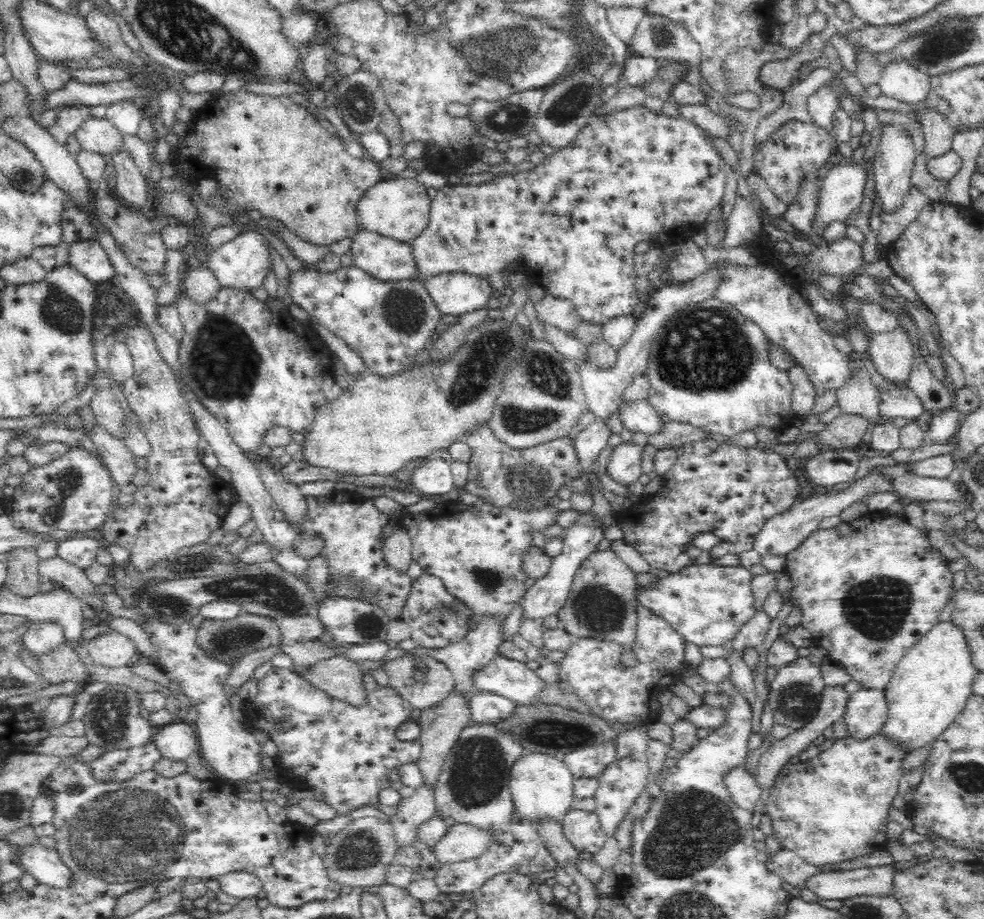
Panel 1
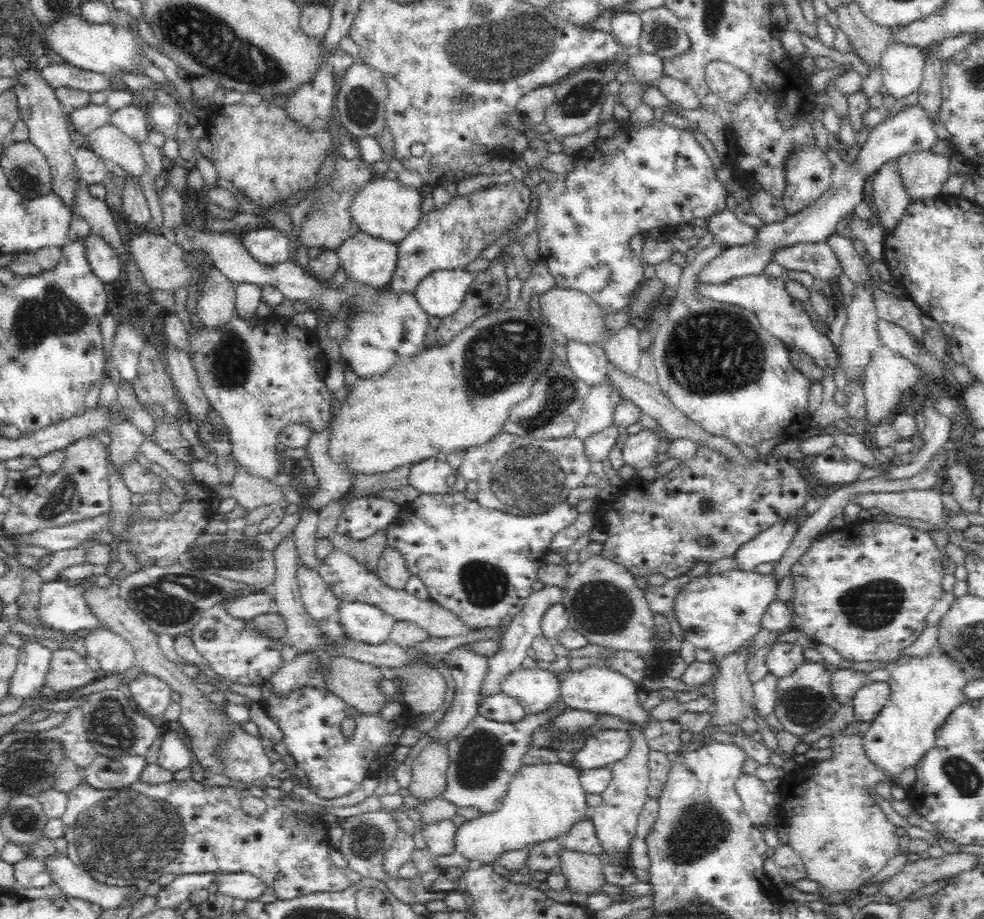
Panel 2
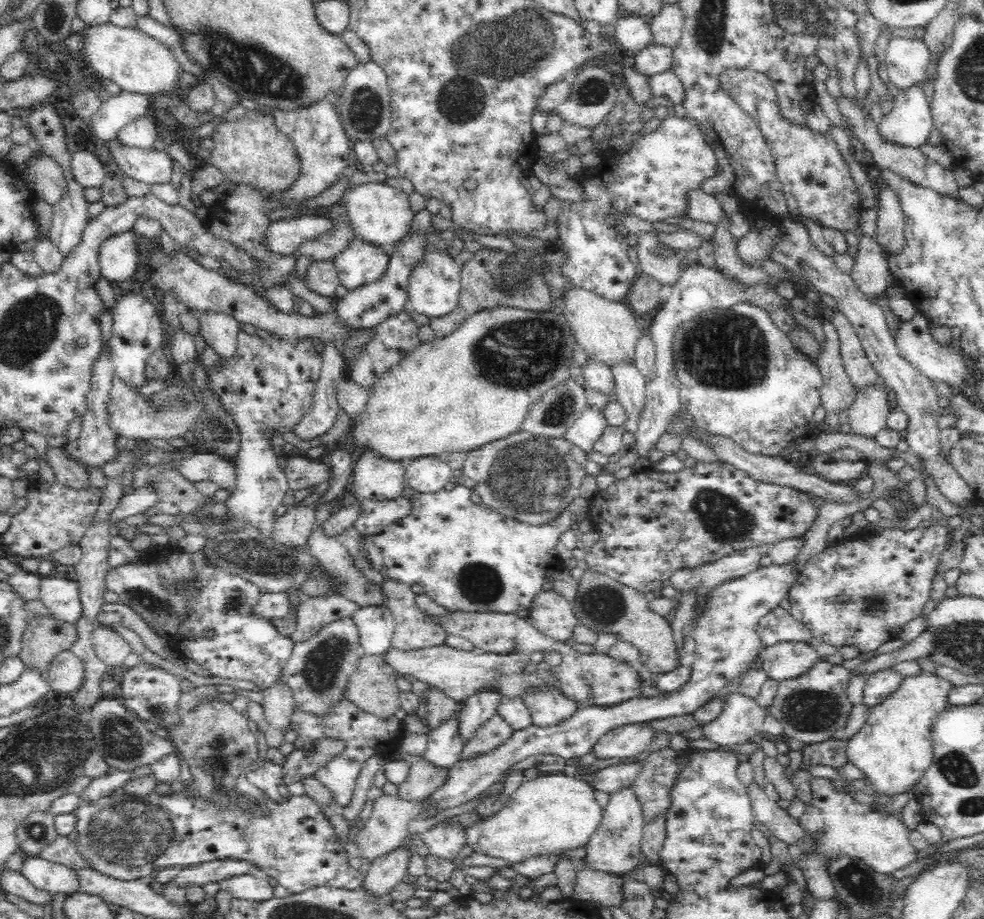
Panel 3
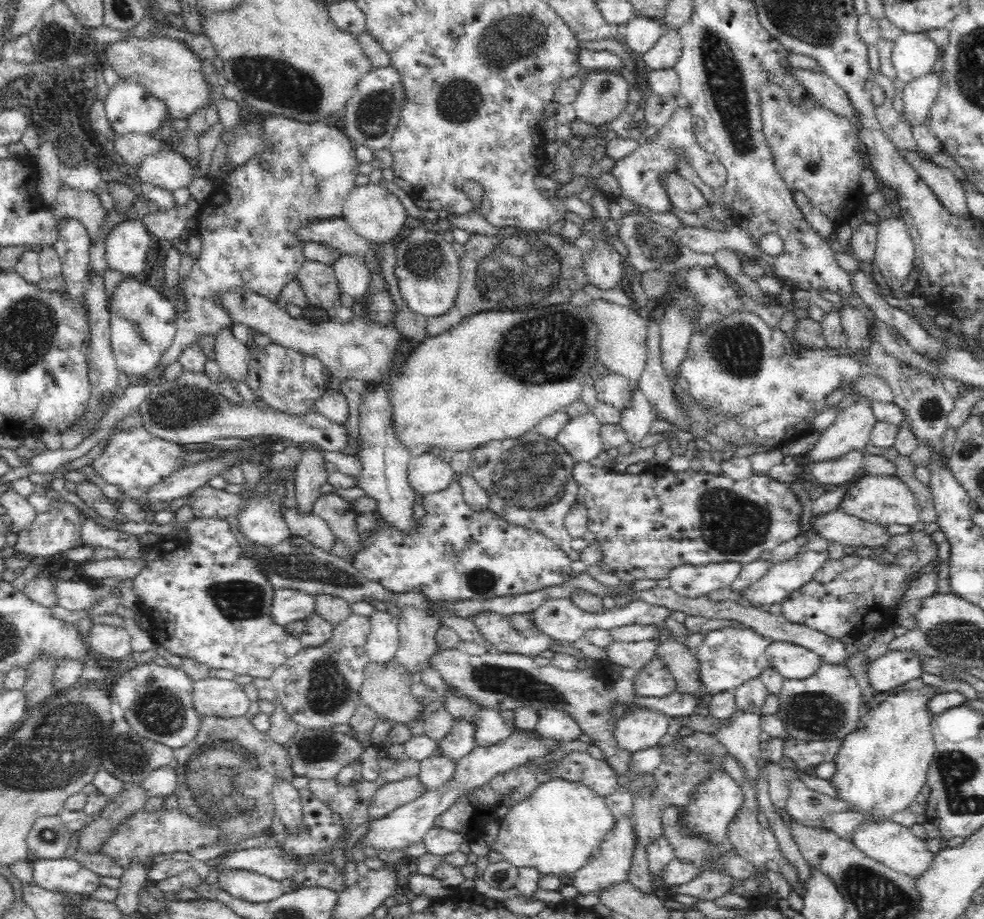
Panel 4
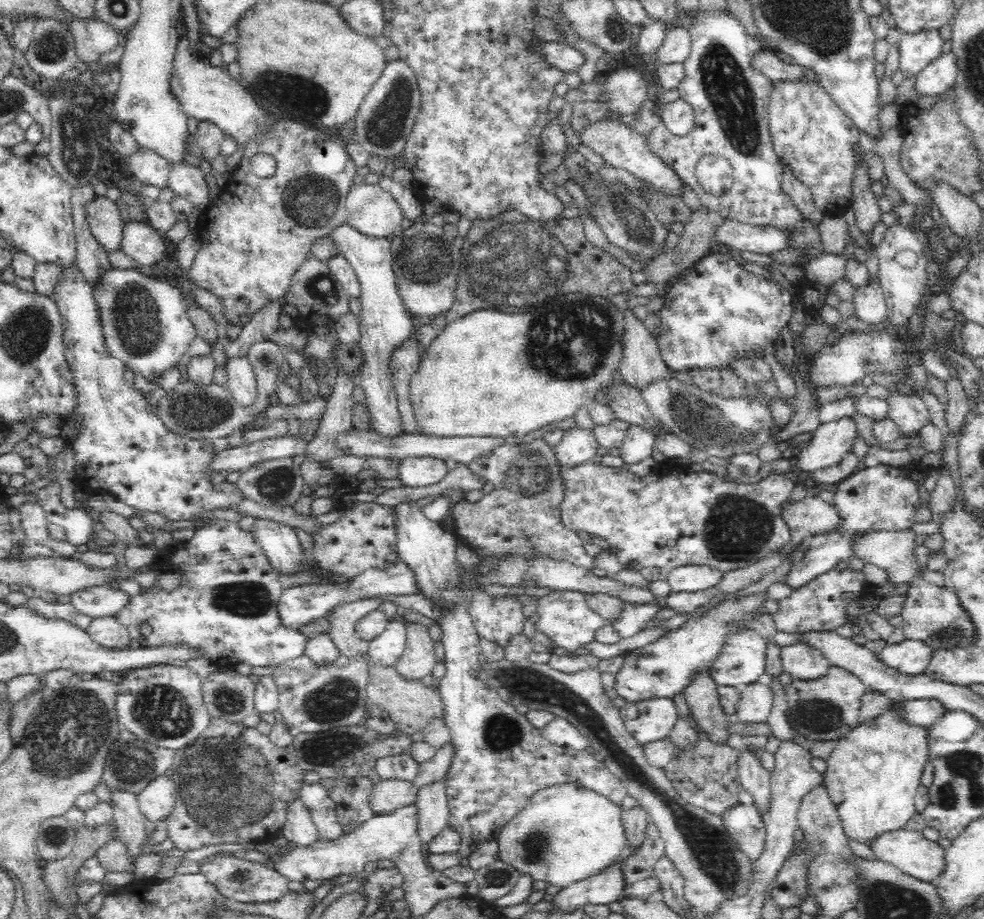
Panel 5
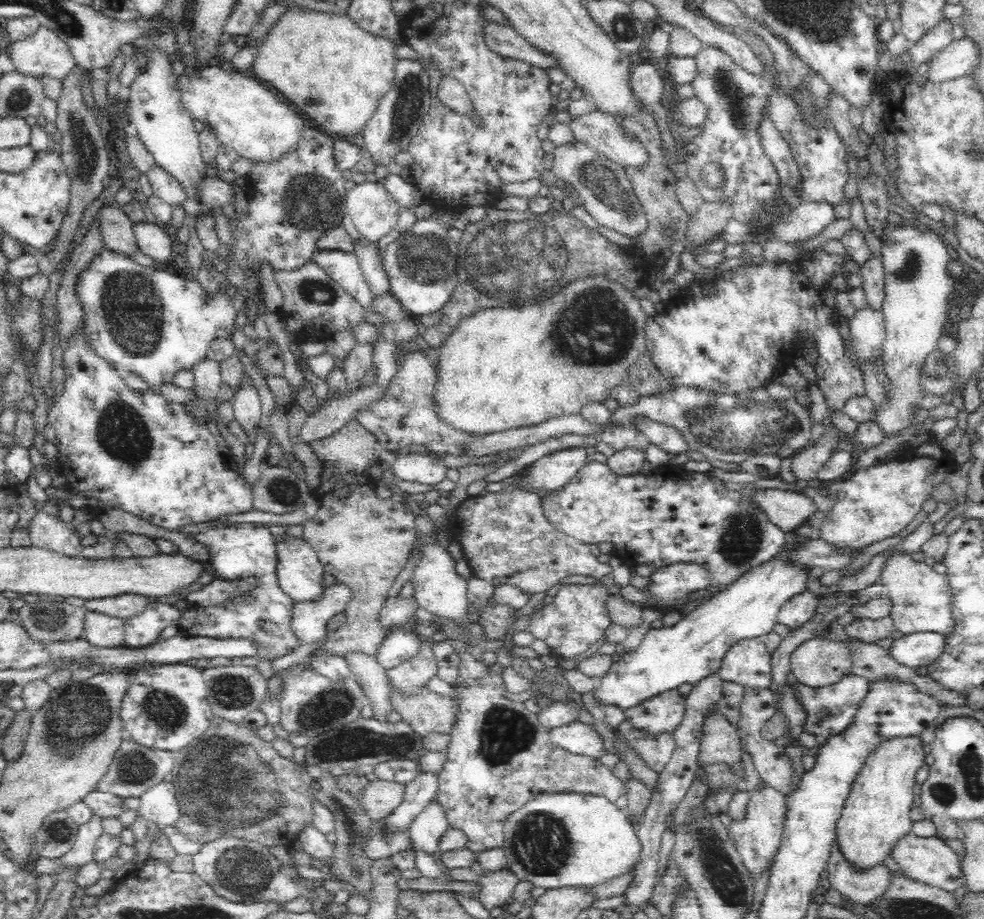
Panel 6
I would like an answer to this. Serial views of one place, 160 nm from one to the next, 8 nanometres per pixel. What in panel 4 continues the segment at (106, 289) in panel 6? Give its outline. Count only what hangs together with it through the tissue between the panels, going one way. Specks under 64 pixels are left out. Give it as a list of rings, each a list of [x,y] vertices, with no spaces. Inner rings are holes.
[[[124,278],[118,288],[114,291],[112,302],[109,307],[109,323],[111,328],[111,344],[112,349],[117,359],[117,366],[119,370],[129,377],[136,375],[137,377],[149,376],[152,370],[155,370],[166,353],[170,348],[175,336],[175,320],[177,313],[174,306],[166,297],[164,297],[158,289],[140,281],[135,278]]]

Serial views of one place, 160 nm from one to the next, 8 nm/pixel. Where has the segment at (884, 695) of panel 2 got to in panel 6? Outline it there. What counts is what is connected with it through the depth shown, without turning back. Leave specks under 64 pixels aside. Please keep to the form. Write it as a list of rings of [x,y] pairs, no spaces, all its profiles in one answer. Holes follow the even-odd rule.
[[[934,632],[904,635],[903,638],[894,639],[888,650],[889,655],[898,664],[914,669],[922,668],[932,664],[939,657],[945,638]]]

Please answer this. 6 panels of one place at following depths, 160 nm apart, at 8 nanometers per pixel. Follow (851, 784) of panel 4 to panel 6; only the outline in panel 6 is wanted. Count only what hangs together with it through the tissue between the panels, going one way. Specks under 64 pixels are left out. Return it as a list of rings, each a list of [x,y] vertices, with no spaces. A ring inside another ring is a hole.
[[[910,735],[880,739],[865,754],[836,821],[837,840],[851,866],[884,865],[892,844],[911,833],[913,821],[910,812],[919,787],[916,772],[924,766],[927,750],[920,735]]]

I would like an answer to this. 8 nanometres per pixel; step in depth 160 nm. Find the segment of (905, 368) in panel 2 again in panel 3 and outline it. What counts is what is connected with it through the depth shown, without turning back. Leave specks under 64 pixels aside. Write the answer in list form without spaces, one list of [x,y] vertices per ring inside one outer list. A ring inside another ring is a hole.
[[[884,378],[858,391],[855,402],[848,410],[852,433],[874,437],[887,428],[887,417],[894,408],[894,393]]]

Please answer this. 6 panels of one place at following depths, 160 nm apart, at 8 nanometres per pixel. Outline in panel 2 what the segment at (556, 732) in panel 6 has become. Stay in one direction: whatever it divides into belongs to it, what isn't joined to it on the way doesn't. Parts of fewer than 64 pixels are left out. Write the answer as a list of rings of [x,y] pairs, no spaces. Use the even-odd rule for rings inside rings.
[[[513,668],[500,682],[499,691],[515,698],[525,710],[534,714],[546,710],[559,695],[557,676],[542,668]]]

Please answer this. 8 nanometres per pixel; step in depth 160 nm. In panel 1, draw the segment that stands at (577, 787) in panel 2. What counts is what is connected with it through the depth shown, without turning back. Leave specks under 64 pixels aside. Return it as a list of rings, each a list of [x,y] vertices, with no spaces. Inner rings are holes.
[[[529,752],[522,754],[512,763],[511,773],[509,776],[509,789],[511,790],[512,800],[516,809],[520,813],[524,813],[525,816],[533,822],[534,827],[536,826],[536,820],[544,818],[544,816],[552,816],[557,820],[561,820],[562,816],[566,814],[566,811],[574,806],[574,800],[572,798],[572,781],[574,775],[566,768],[566,765],[553,755],[544,754],[542,752]],[[456,823],[448,827],[440,842],[430,849],[441,865],[458,864],[480,856],[492,840],[488,833],[480,829]]]

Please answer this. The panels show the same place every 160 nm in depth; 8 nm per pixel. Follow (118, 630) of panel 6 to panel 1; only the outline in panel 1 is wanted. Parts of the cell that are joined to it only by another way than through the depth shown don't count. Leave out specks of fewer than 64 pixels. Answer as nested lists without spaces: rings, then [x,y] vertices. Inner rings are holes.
[[[118,632],[95,636],[87,642],[86,649],[95,664],[110,668],[126,667],[138,655],[135,644]]]

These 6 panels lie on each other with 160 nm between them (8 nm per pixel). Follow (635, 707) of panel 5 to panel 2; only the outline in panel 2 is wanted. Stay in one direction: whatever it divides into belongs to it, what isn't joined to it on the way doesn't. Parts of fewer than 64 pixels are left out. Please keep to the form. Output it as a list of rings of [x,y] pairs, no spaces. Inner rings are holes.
[[[603,728],[587,738],[584,746],[574,753],[570,764],[579,772],[606,768],[620,760],[628,752],[628,747],[629,738],[625,730]]]

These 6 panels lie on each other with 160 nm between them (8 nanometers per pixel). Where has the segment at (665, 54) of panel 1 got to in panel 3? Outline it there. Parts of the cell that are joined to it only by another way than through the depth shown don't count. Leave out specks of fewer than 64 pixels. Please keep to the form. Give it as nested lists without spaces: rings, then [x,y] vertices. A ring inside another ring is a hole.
[[[676,4],[664,5],[658,14],[647,18],[652,46],[676,48],[682,38],[684,13]]]

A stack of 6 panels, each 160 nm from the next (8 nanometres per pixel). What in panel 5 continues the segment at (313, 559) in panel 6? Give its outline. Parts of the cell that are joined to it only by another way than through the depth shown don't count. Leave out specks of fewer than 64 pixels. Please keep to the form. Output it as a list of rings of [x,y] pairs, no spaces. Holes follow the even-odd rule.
[[[260,518],[254,522],[251,535],[274,570],[293,574],[303,557],[296,530],[275,520]]]

